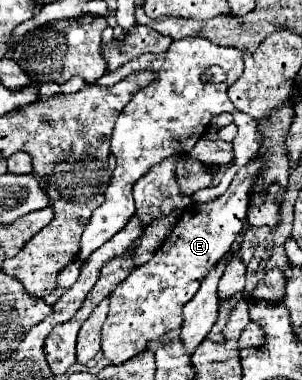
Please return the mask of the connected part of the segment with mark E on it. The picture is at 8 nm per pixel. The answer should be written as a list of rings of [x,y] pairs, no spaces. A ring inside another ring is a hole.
[[[249,162],[233,178],[227,192],[213,202],[189,206],[161,248],[147,264],[137,266],[111,294],[109,316],[101,330],[101,352],[111,364],[123,364],[147,350],[151,340],[159,340],[183,322],[183,306],[199,290],[203,274],[213,270],[229,254],[239,232],[247,224],[247,206],[253,182],[261,170],[259,162]]]

